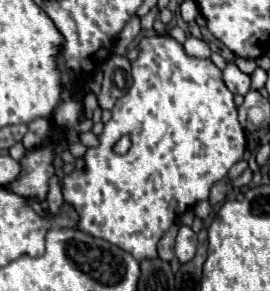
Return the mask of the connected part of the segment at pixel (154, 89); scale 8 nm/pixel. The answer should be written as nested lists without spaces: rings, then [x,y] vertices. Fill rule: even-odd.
[[[152,35],[152,37],[142,37],[140,43],[138,43],[138,49],[140,49],[140,55],[136,61],[132,61],[132,77],[134,77],[134,83],[130,87],[130,91],[120,97],[112,109],[112,119],[104,125],[104,131],[98,135],[98,141],[100,145],[96,147],[88,147],[86,153],[84,153],[84,167],[82,169],[74,169],[72,173],[64,175],[62,179],[62,195],[64,195],[64,201],[68,205],[72,205],[76,209],[76,213],[80,215],[78,223],[76,223],[76,229],[82,231],[82,233],[88,233],[92,237],[98,237],[98,239],[104,239],[124,251],[128,251],[136,261],[144,261],[144,259],[156,259],[156,245],[160,241],[160,237],[172,227],[172,223],[188,209],[194,209],[194,205],[198,201],[204,201],[208,199],[208,193],[210,193],[210,187],[224,179],[230,171],[230,167],[234,163],[238,163],[244,155],[244,149],[246,149],[246,135],[244,135],[244,129],[240,127],[238,123],[238,115],[236,115],[236,105],[234,105],[234,97],[232,93],[228,91],[228,87],[224,85],[222,81],[222,71],[210,61],[210,59],[196,59],[196,57],[188,57],[182,49],[182,45],[170,37],[170,35]],[[122,135],[128,135],[132,145],[128,149],[126,155],[116,155],[112,151],[112,145],[122,137]]]

